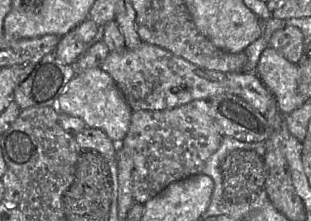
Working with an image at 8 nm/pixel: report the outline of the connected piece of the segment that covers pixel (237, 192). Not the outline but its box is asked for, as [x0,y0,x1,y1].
[222,150,265,203]

